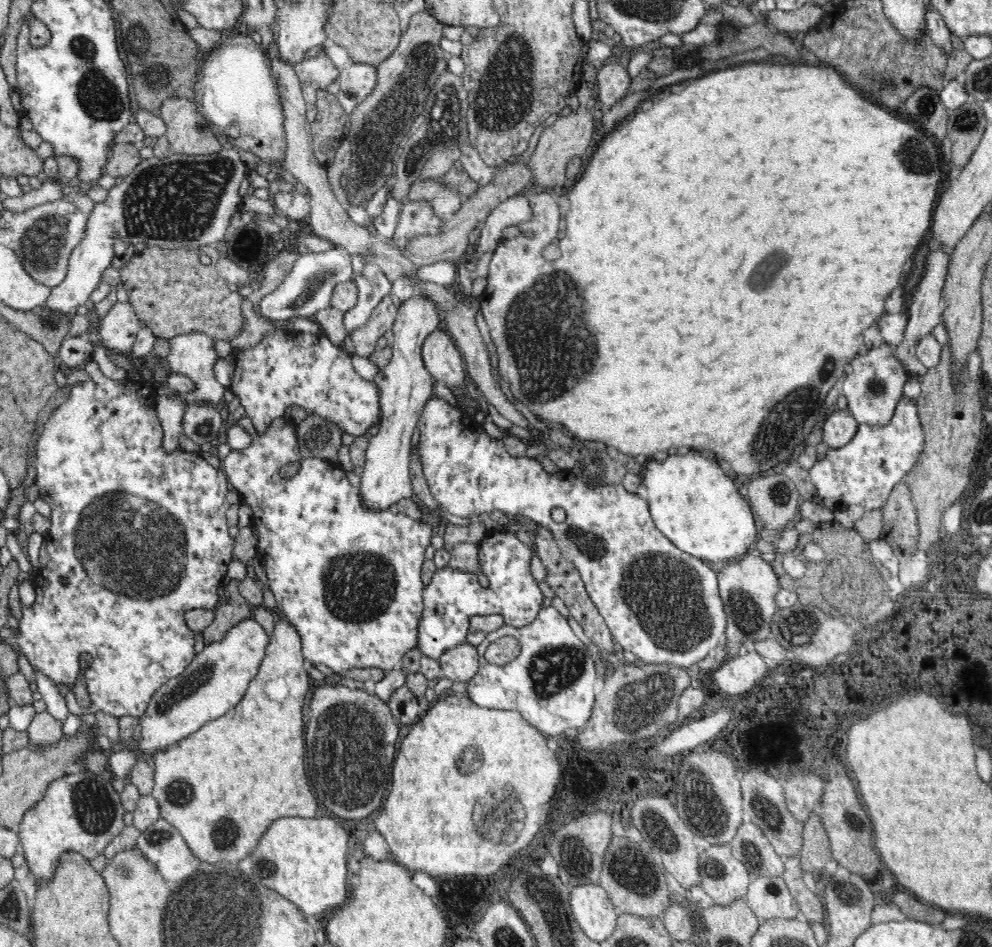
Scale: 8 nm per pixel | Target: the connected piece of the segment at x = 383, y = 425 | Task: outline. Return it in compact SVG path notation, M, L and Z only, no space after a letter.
M415 293L406 301L400 304L397 310L395 324L392 331L394 333L394 344L392 344L392 357L388 366L384 366L379 373L375 376L375 384L380 390L380 428L373 432L372 438L369 440L369 444L363 451L364 465L360 470L360 499L364 501L364 505L368 509L389 509L392 504L397 504L401 498L410 498L417 501L416 495L412 491L412 483L410 483L410 449L412 434L414 434L414 428L418 427L418 421L421 417L421 413L426 409L427 403L433 396L433 376L429 374L428 370L424 367L424 360L422 360L422 344L424 340L436 332L436 330L442 330L442 318L437 310L437 306L433 302L422 296L419 293Z

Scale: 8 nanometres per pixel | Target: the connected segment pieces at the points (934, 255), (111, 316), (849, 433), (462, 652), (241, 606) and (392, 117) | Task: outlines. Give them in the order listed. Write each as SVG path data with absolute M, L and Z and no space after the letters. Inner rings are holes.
M939 250L931 252L927 256L925 264L925 273L921 281L916 285L916 291L914 292L914 298L912 298L912 304L906 311L908 318L908 324L906 324L906 330L904 330L904 340L902 344L894 347L894 357L900 361L900 365L904 367L910 374L923 375L928 368L924 367L917 358L916 350L918 344L932 333L932 330L936 328L936 325L942 321L944 304L942 296L942 288L945 284L946 273L948 272L948 263L951 256L943 256Z
M116 301L103 318L100 325L101 349L106 347L118 355L130 357L141 328L131 303Z
M847 408L839 409L824 420L821 427L822 440L830 448L840 448L855 435L858 425L859 422Z
M468 641L445 650L439 658L443 676L452 682L468 682L478 670L478 651Z
M230 579L225 587L228 598L219 601L213 610L214 618L202 632L204 645L219 641L230 627L233 627L247 616L252 616L252 608L250 608L246 598L240 594L238 581Z
M429 10L413 14L407 30L401 33L397 47L377 66L377 83L374 90L365 96L363 101L359 102L349 114L351 126L347 139L350 140L351 162L350 167L344 171L345 179L340 180L343 182L346 204L357 204L365 208L364 204L370 202L372 196L385 185L386 178L390 176L390 172L394 168L392 166L394 150L398 148L398 144L400 144L404 132L410 128L410 124L413 124L414 119L423 113L424 104L430 94L433 82L447 70L449 55L442 51L439 43L442 37L442 27L443 24L434 18Z

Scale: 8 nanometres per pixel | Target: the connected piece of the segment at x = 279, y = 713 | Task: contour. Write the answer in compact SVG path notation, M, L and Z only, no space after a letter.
M277 617L261 661L262 666L249 680L241 699L228 712L206 721L196 731L176 741L174 746L160 748L150 758L154 771L151 794L159 806L160 817L179 831L203 867L204 862L244 862L256 850L257 840L264 836L273 820L319 815L309 778L307 773L304 774L302 758L305 756L305 728L301 707L311 687L310 676L306 672L307 663L301 651L299 634L284 618Z

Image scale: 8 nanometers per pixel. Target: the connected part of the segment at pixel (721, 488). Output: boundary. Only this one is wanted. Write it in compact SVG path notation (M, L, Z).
M688 450L686 454L668 454L664 462L648 460L644 470L644 486L648 490L647 503L654 524L664 536L679 549L697 559L711 564L726 564L730 559L740 558L750 552L758 540L758 520L746 498L742 498L738 486L730 476L724 474L716 456L707 452Z

